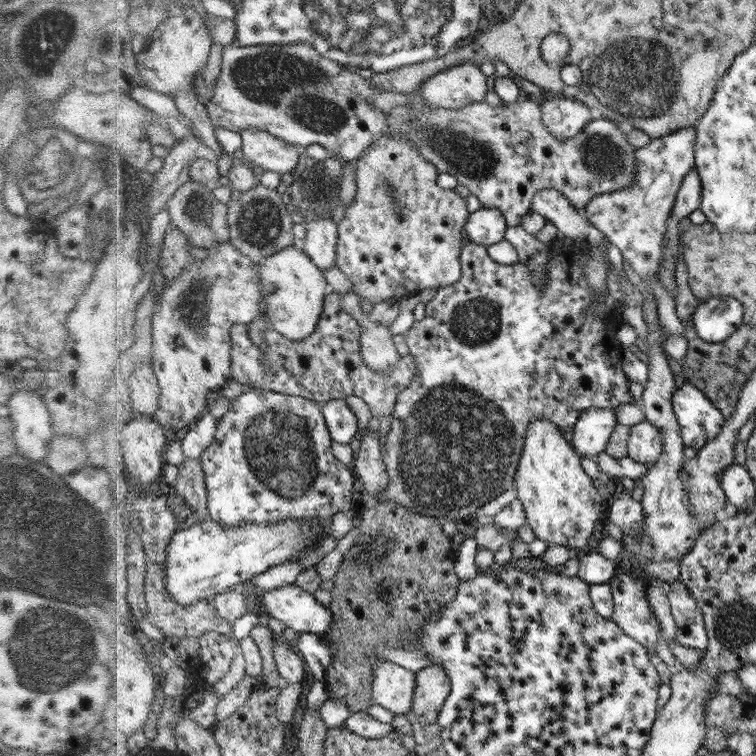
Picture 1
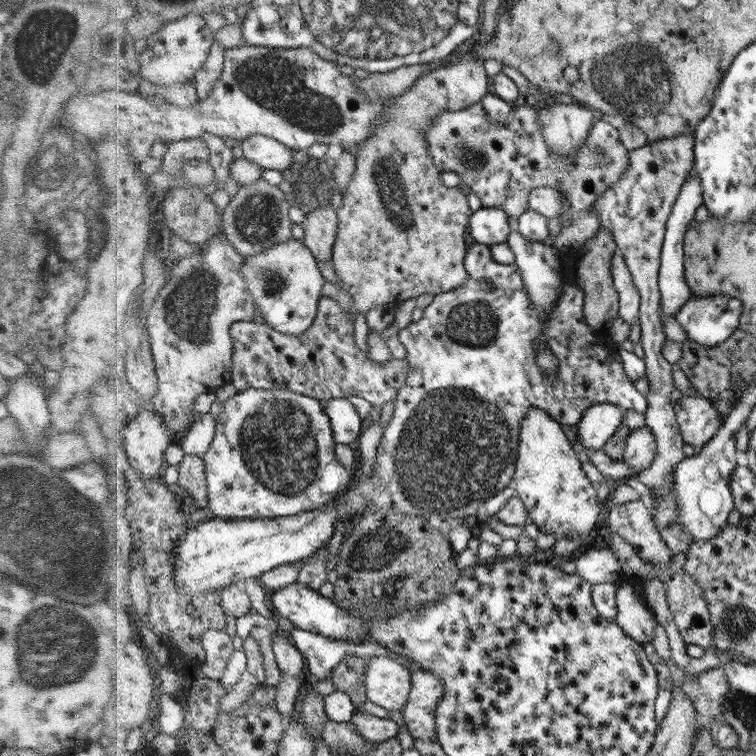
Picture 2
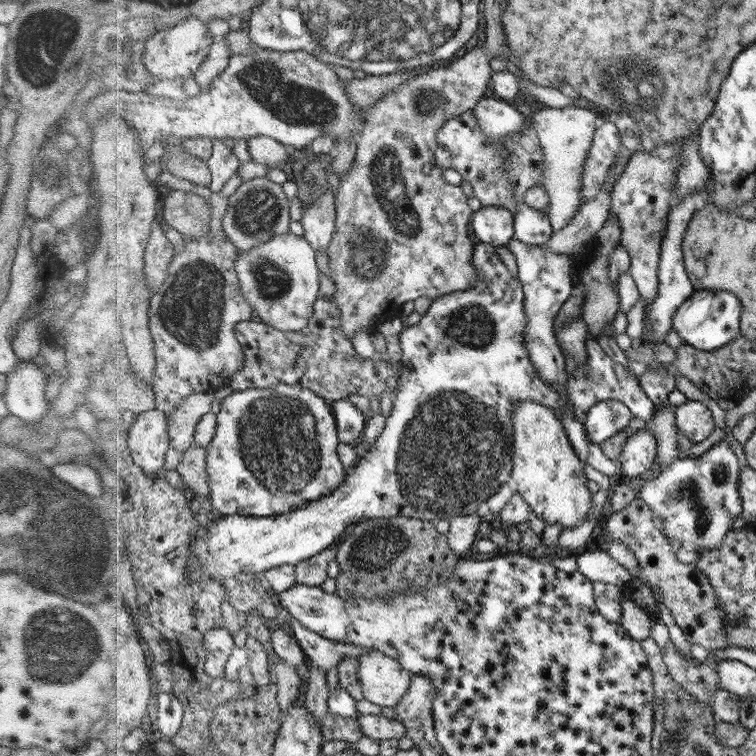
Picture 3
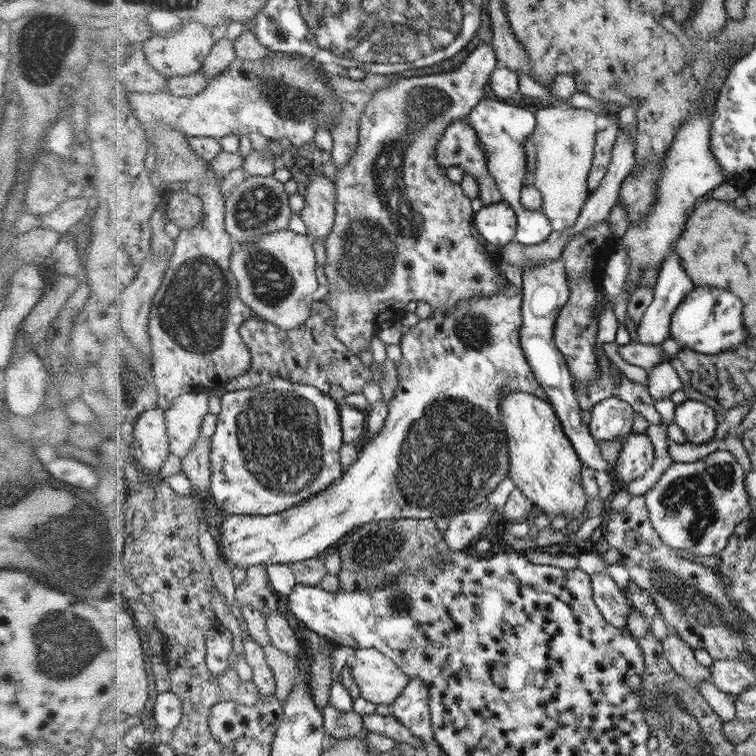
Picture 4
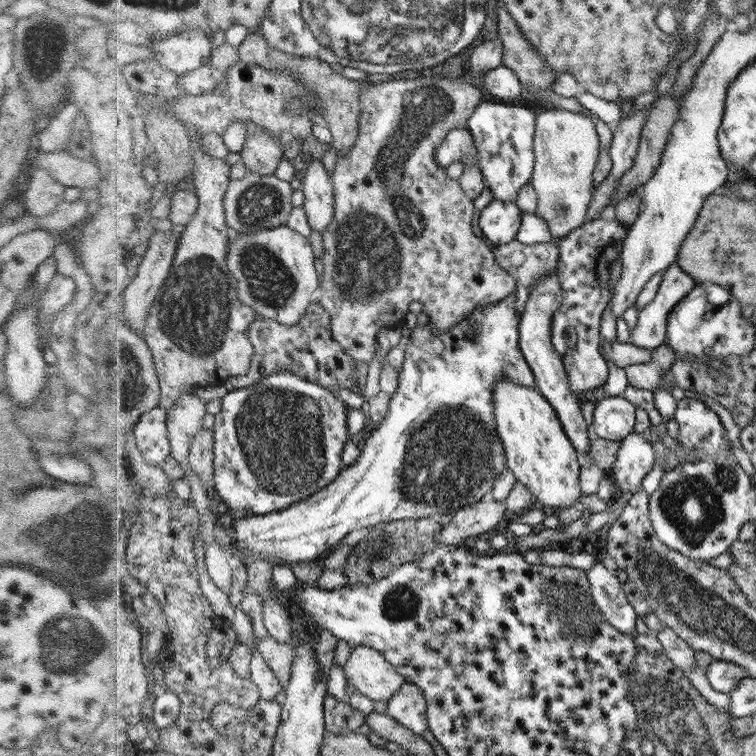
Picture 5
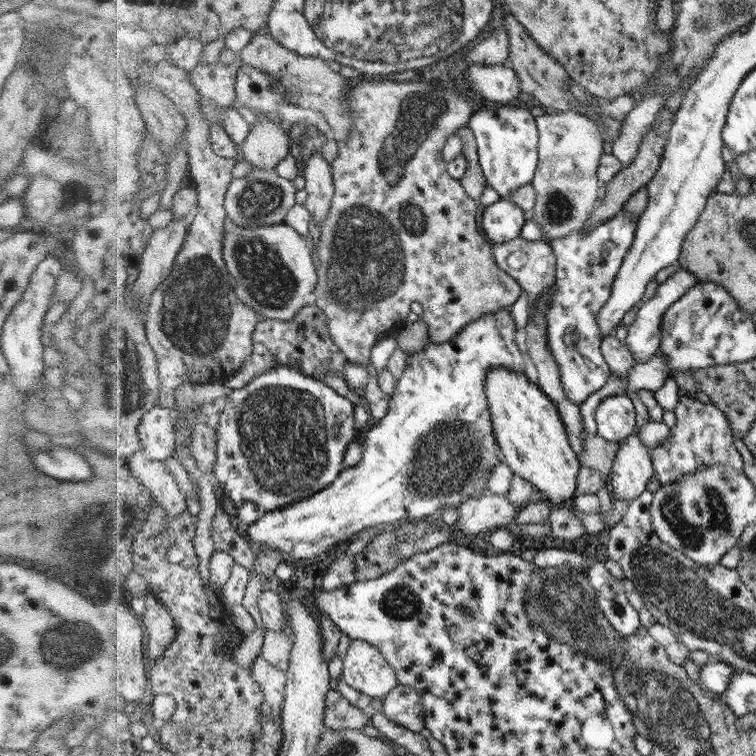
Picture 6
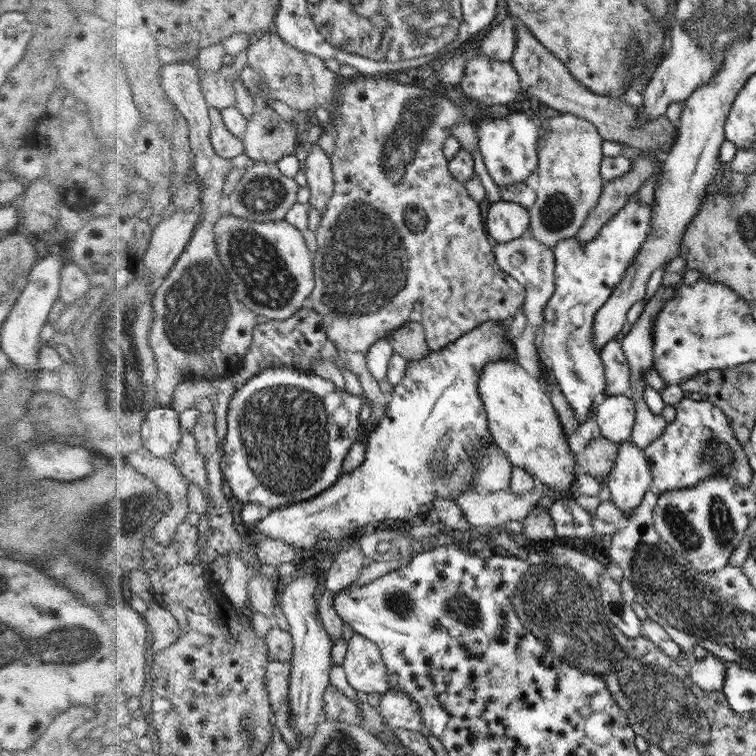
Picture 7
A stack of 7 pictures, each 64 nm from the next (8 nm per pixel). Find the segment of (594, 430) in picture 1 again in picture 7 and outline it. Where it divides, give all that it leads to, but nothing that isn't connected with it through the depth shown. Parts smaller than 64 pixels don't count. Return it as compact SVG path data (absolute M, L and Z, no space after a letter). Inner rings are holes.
M628 394L599 399L595 414L601 437L617 444L631 438L634 426L634 402L630 400Z

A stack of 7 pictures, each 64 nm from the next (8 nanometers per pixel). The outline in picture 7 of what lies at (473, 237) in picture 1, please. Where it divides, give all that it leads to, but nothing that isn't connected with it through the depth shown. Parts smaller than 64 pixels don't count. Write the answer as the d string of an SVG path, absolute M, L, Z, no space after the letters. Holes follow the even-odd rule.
M500 200L488 204L485 217L488 234L497 243L510 242L525 236L530 226L530 210L515 202Z

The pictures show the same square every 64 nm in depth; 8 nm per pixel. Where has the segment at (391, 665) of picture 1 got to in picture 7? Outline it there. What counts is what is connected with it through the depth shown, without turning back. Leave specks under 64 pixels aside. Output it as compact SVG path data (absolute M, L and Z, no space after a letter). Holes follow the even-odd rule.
M359 632L351 638L343 666L350 684L363 696L372 692L383 695L391 688L391 680L379 646Z

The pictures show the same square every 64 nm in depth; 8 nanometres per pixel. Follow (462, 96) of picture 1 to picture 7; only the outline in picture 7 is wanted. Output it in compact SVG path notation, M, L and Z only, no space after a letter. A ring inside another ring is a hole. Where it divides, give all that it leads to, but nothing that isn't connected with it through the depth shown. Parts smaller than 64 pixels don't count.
M509 13L502 23L495 23L486 30L485 40L478 44L479 52L500 61L512 59L519 41L515 34L516 20L514 14ZM359 75L352 78L350 84L342 87L339 94L336 118L340 118L340 120L331 126L331 130L338 138L336 140L336 151L332 156L336 191L324 214L322 224L316 231L318 240L318 249L315 255L317 287L310 297L309 305L324 315L324 329L326 329L330 340L336 344L336 348L341 354L341 365L359 377L362 388L364 388L365 400L384 409L384 407L387 407L389 397L380 391L379 384L368 370L366 354L368 354L368 349L378 338L384 338L392 328L398 328L402 322L406 322L410 318L414 302L421 302L423 307L421 322L424 325L429 350L441 351L448 347L451 342L462 337L464 333L470 332L475 326L482 325L483 322L511 322L526 300L526 290L522 283L512 278L512 275L509 275L500 266L496 266L495 252L492 252L492 244L490 244L490 240L488 240L488 236L484 232L484 226L482 226L480 204L476 200L472 200L464 184L451 174L449 170L450 160L444 156L443 146L446 144L447 138L451 136L450 128L455 124L464 122L466 114L461 113L461 109L453 105L449 97L439 95L434 89L421 88L408 83L402 84L398 81L392 81L392 78L390 80L386 76Z

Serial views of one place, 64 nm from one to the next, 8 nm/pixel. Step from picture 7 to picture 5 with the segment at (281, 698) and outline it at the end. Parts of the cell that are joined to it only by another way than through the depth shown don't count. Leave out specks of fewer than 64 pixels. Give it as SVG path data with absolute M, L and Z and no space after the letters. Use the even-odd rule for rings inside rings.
M235 607L236 620L232 628L236 632L239 644L252 645L252 658L250 662L251 680L258 684L263 700L281 699L283 686L280 677L276 675L272 666L264 658L260 643L254 639L254 630L251 617L241 608Z

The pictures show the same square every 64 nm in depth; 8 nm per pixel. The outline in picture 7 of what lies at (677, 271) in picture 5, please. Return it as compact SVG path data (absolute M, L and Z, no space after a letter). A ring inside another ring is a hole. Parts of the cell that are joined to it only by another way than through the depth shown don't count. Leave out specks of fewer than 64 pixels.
M688 270L683 274L681 283L677 285L672 284L671 286L662 285L656 291L656 293L651 297L650 300L645 304L642 313L636 320L636 322L631 326L629 333L624 335L622 340L622 348L624 349L624 354L629 360L630 365L631 380L629 386L631 391L628 394L632 394L632 402L636 402L636 424L634 424L635 430L632 431L630 440L642 449L648 447L653 440L656 440L660 434L664 433L667 423L662 415L654 415L646 403L644 403L644 397L642 397L642 392L646 390L646 383L643 380L643 372L648 370L648 367L653 366L653 322L655 321L655 316L662 310L662 307L671 299L676 296L677 291L682 285L690 286L694 284L701 278L701 272L699 270Z

